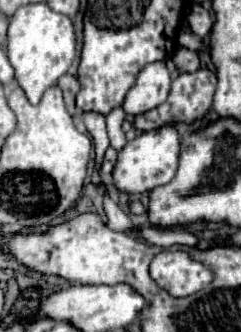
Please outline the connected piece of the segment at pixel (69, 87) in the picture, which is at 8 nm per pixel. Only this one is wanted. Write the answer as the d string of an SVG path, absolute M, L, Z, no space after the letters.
M62 75L62 77L58 79L58 87L60 87L62 93L64 93L64 101L66 101L66 105L68 105L68 113L74 115L74 113L76 113L74 97L76 97L76 93L80 91L80 83L78 83L78 79L72 77L72 75Z

